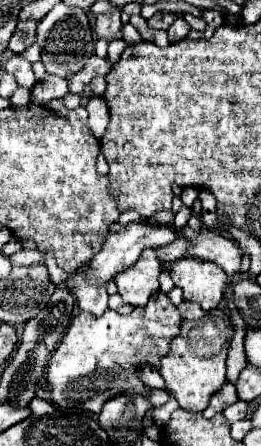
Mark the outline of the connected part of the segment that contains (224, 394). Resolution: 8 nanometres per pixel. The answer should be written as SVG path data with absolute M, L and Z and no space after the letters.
M226 382L226 386L222 386L212 398L210 398L210 404L208 408L202 412L204 418L212 418L214 414L222 412L226 406L238 402L238 396L236 396L236 386L232 382Z

